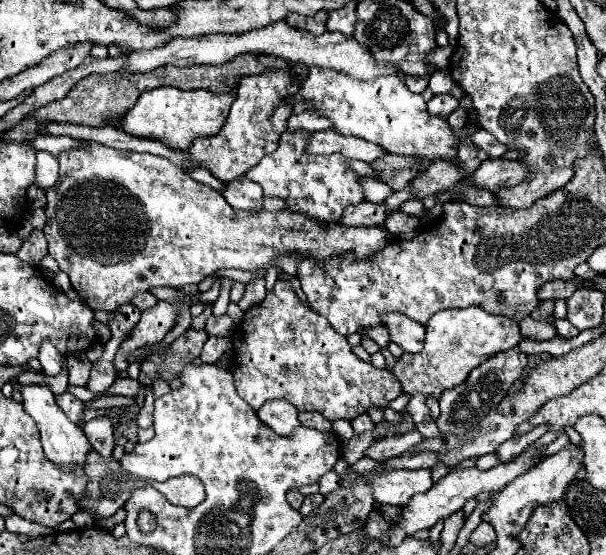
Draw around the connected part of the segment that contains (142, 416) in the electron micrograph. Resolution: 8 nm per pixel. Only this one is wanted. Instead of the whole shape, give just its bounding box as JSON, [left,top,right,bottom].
[137,388,154,428]

